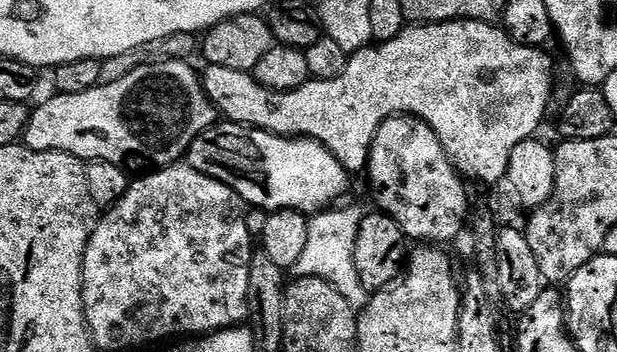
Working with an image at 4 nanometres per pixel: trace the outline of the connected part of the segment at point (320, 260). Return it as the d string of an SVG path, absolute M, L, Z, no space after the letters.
M332 206L309 219L309 241L301 253L301 261L293 269L296 276L312 275L318 279L329 281L345 301L356 309L366 307L369 292L361 285L361 277L357 277L357 265L353 261L353 249L357 241L357 229L365 214L364 208Z

